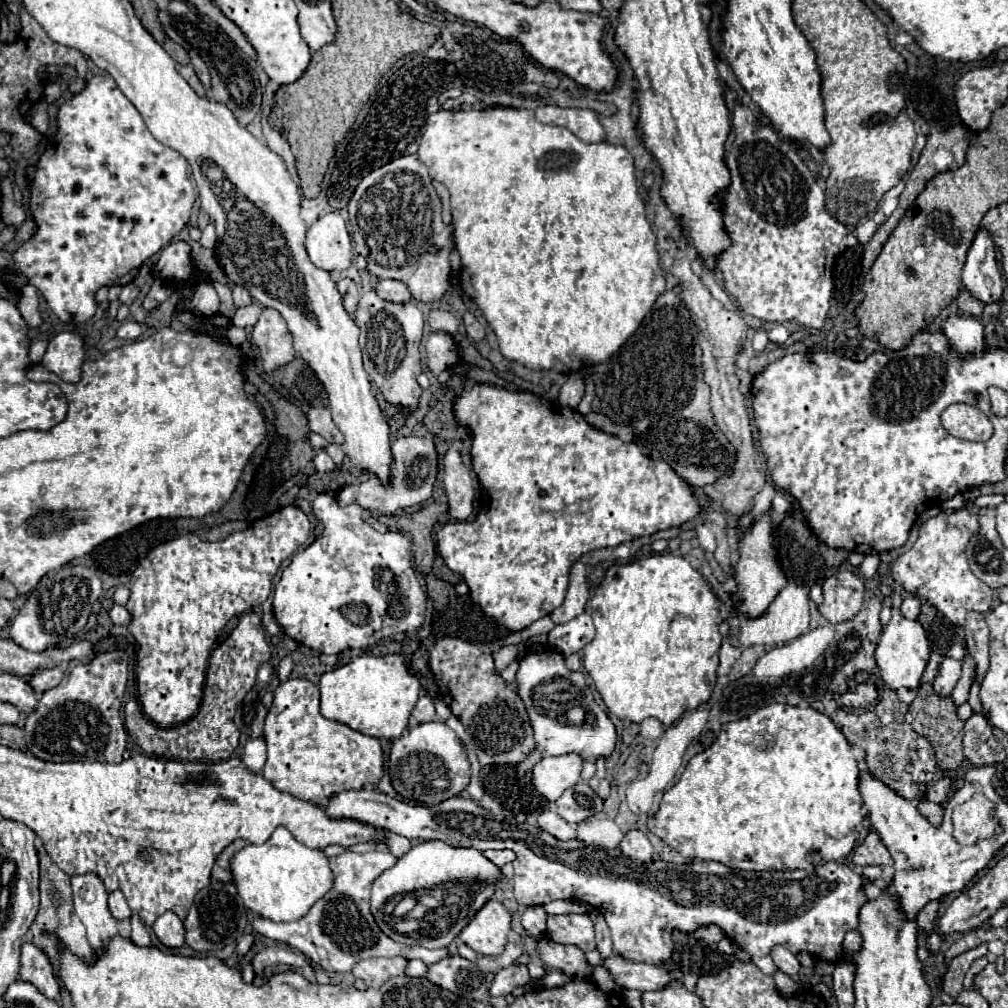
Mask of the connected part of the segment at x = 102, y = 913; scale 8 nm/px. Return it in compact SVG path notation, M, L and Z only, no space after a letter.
M85 872L71 876L71 888L75 914L87 928L89 944L95 950L101 950L117 934L117 920L107 908L107 892L103 880L99 880L99 874L95 872Z

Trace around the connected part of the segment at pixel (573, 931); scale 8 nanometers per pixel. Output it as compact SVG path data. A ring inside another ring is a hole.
M561 914L547 918L547 934L559 944L575 944L583 952L595 948L593 922L587 914Z

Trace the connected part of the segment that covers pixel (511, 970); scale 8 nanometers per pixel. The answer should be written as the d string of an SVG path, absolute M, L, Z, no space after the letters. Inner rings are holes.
M511 964L503 970L499 970L493 978L489 996L505 996L509 992L513 992L519 986L525 986L529 982L529 972L525 964Z

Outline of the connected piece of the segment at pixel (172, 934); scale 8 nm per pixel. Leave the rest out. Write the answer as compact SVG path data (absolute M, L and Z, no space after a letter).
M165 912L161 914L155 924L153 930L157 934L157 938L169 946L169 948L179 948L185 944L185 928L183 928L183 920L175 914L175 912Z

